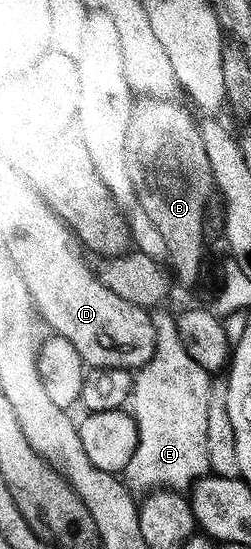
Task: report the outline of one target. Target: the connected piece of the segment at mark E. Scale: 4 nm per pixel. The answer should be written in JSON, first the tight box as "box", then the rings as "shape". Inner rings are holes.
{"box":[125,311,213,494],"shape":[[[163,311],[151,312],[157,334],[155,354],[134,377],[134,391],[147,393],[137,413],[139,442],[125,469],[125,483],[140,494],[156,489],[187,490],[211,472],[209,412],[213,403],[212,377],[189,358],[179,336],[176,317]]]}

